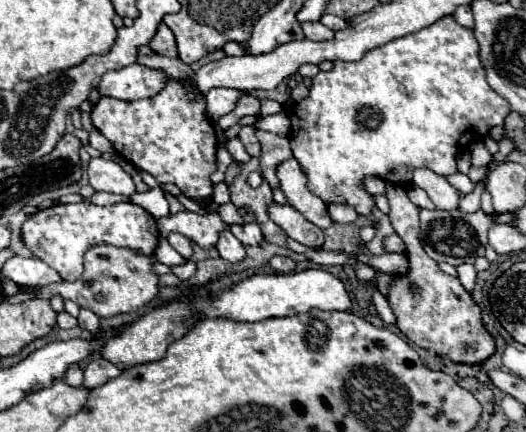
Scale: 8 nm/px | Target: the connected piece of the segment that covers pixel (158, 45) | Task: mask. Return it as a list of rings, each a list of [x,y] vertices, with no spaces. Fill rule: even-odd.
[[[163,22],[159,24],[157,34],[155,34],[155,36],[153,36],[153,40],[149,42],[149,48],[151,48],[155,54],[161,54],[161,56],[178,56],[175,36],[173,36],[171,30],[169,30]]]

